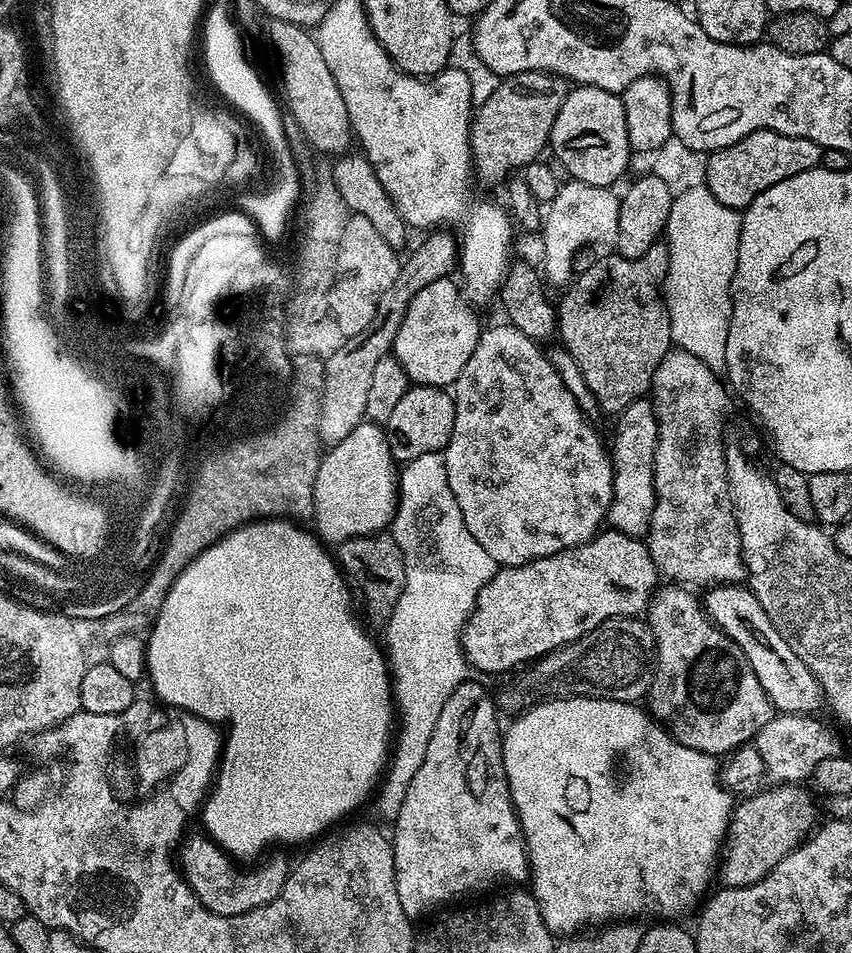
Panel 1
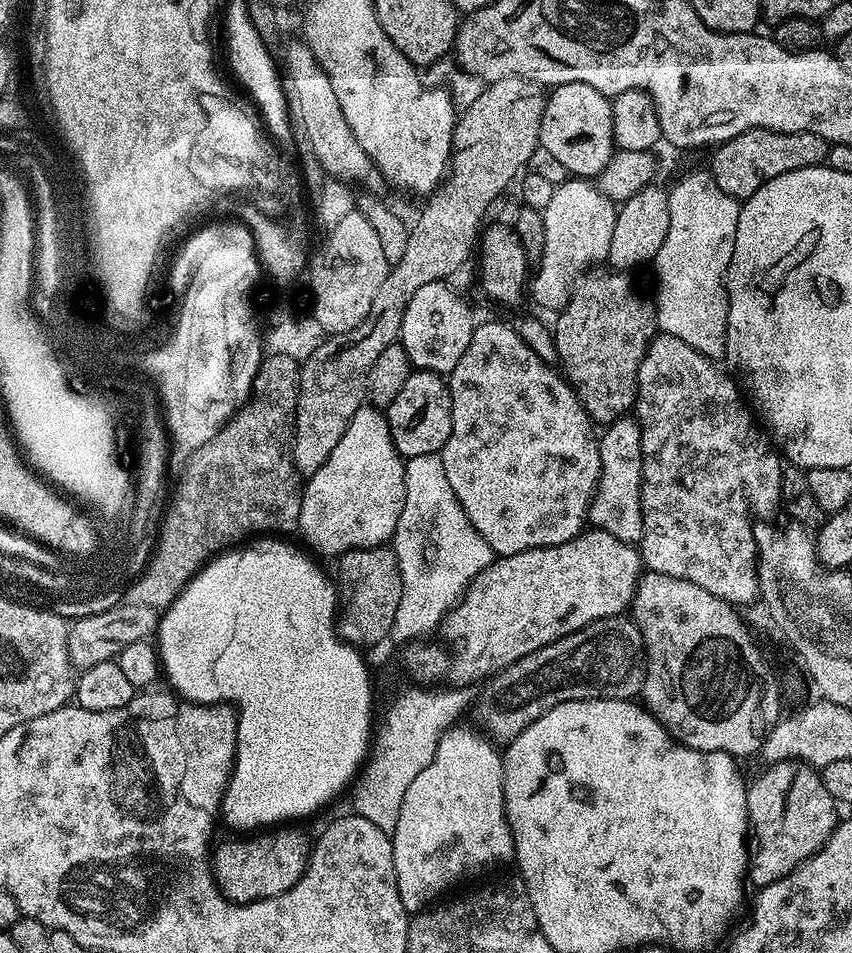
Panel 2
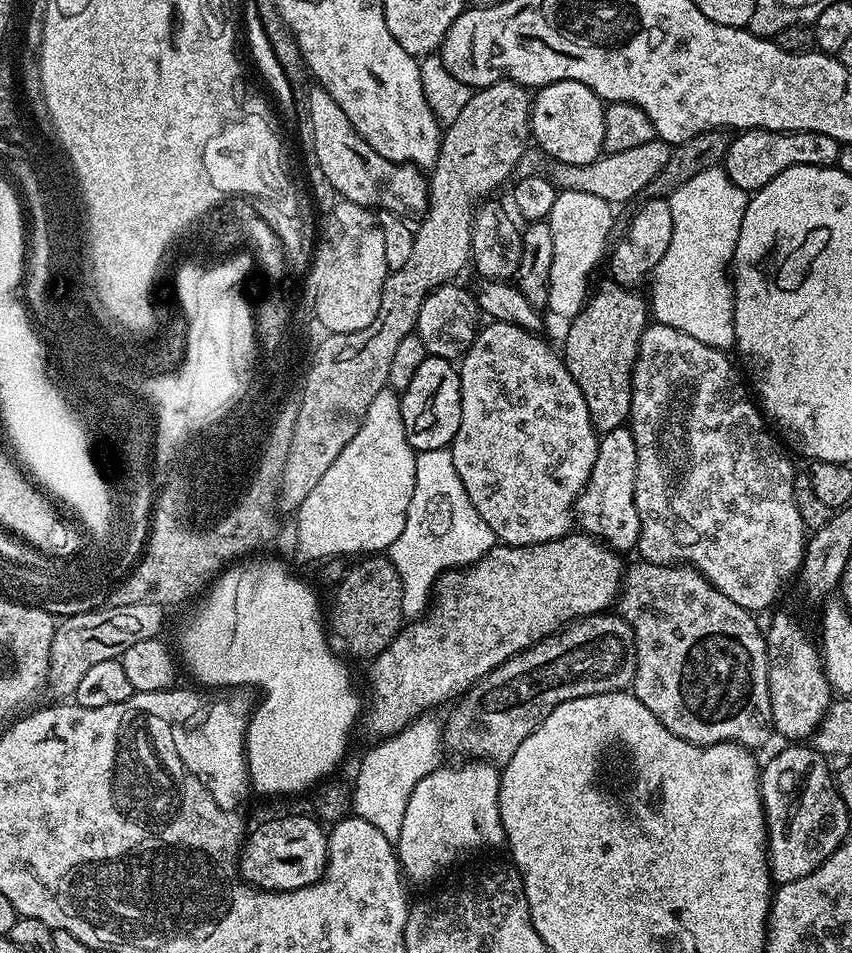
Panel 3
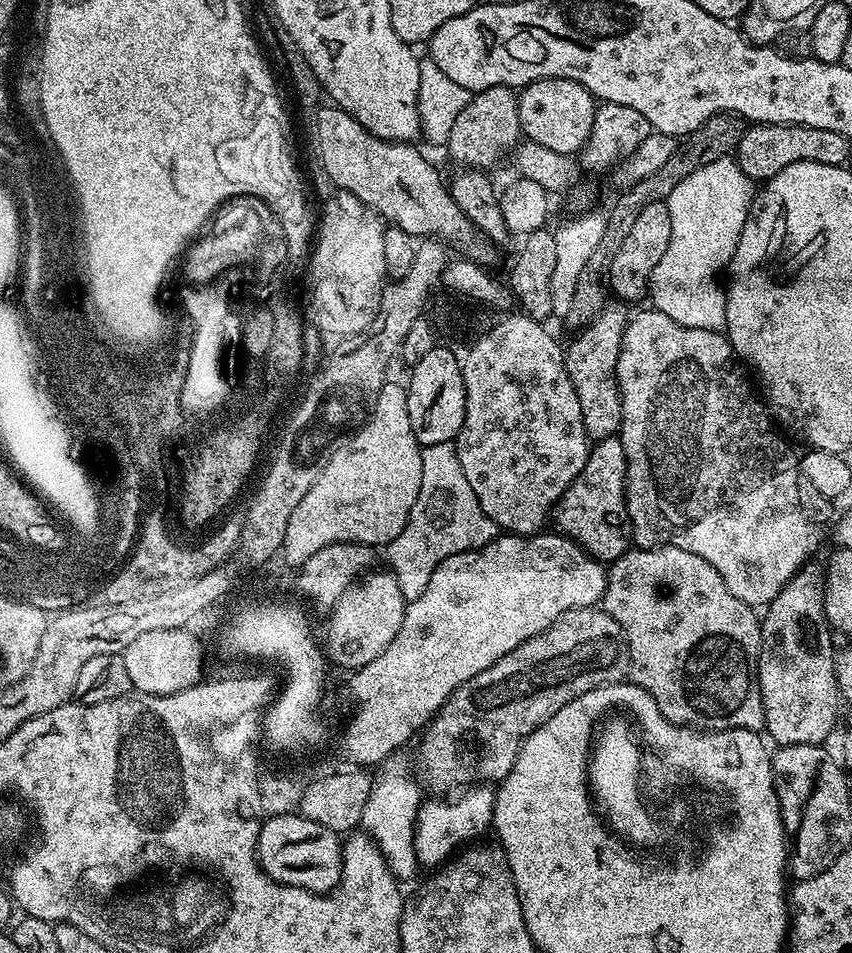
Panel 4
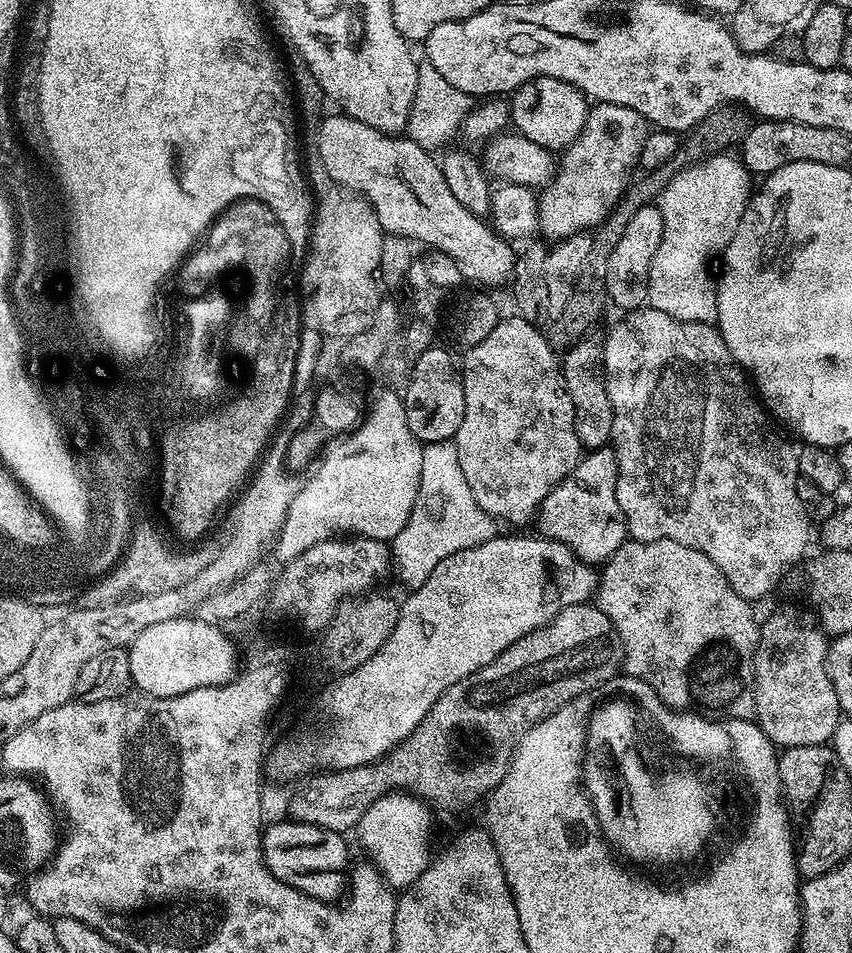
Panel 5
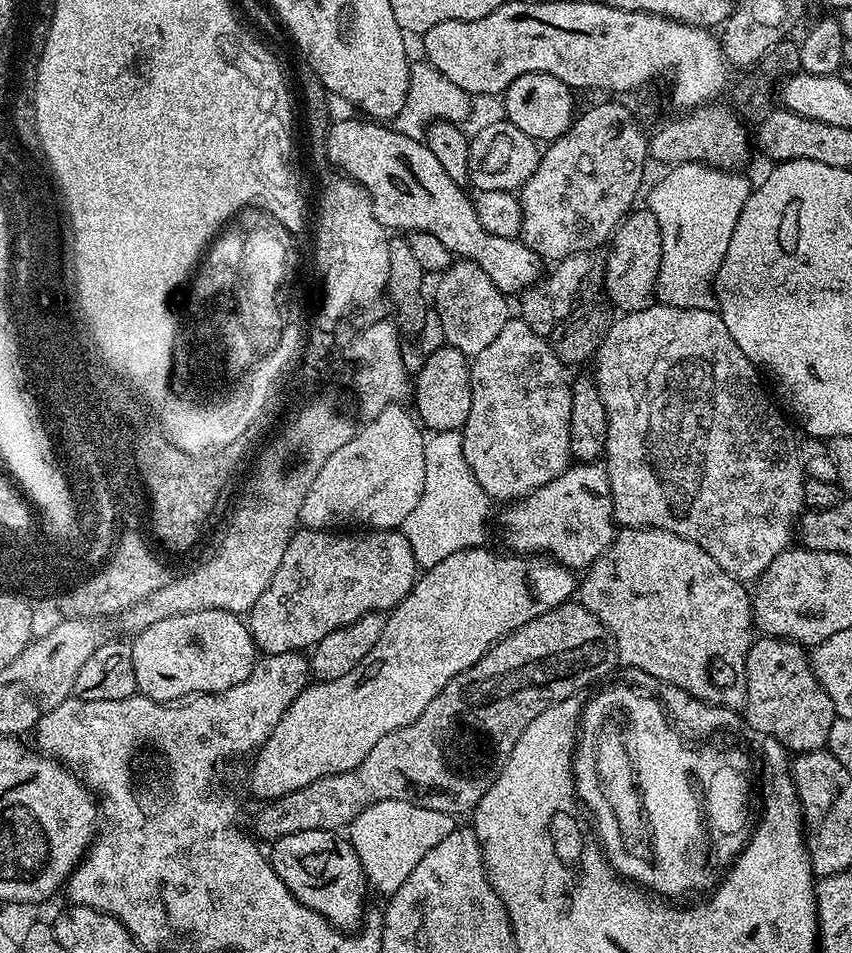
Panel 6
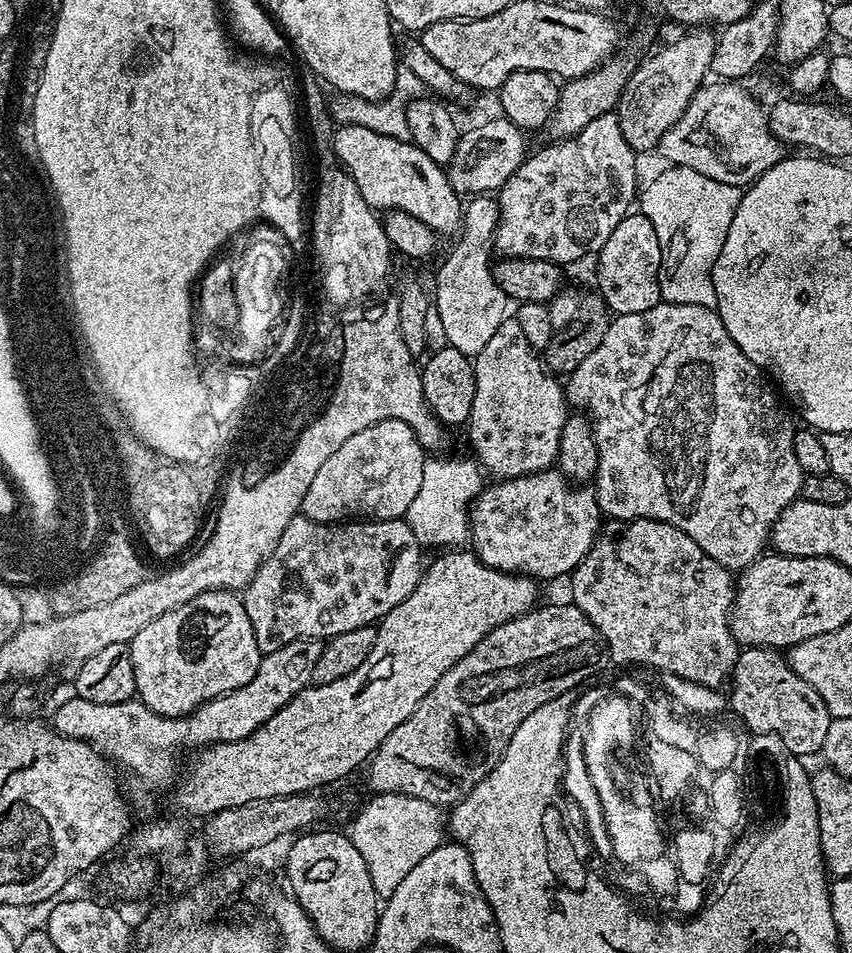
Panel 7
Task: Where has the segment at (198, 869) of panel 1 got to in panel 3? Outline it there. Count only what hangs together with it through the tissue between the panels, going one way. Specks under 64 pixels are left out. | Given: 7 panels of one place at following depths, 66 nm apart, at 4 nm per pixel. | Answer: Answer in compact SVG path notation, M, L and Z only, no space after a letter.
M276 816L247 833L238 867L244 883L262 892L293 892L310 886L320 880L328 867L325 825L308 816Z

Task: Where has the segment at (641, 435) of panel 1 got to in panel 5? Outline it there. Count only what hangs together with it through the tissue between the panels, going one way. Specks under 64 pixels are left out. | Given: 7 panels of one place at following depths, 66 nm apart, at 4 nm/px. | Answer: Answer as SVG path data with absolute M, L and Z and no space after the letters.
M610 446L603 448L593 448L574 466L574 470L565 478L561 484L554 486L550 494L541 502L538 515L534 524L537 524L539 535L546 540L562 542L573 554L575 554L583 564L593 566L603 565L622 546L625 540L629 539L628 524L624 521L622 510L618 506L618 494L616 493L616 483L618 482L618 462L616 461L616 451Z

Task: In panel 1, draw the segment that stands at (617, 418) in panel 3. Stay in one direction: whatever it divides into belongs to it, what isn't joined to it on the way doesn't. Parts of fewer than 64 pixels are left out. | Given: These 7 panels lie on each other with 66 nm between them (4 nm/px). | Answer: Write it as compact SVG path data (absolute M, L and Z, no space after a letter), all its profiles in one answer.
M657 242L642 254L642 258L627 260L625 256L611 254L596 260L584 273L567 285L564 297L558 300L558 340L582 366L582 378L598 398L601 413L620 413L630 402L641 399L652 387L652 374L660 359L673 347L670 334L668 308L664 304L662 289L668 273L667 243Z

